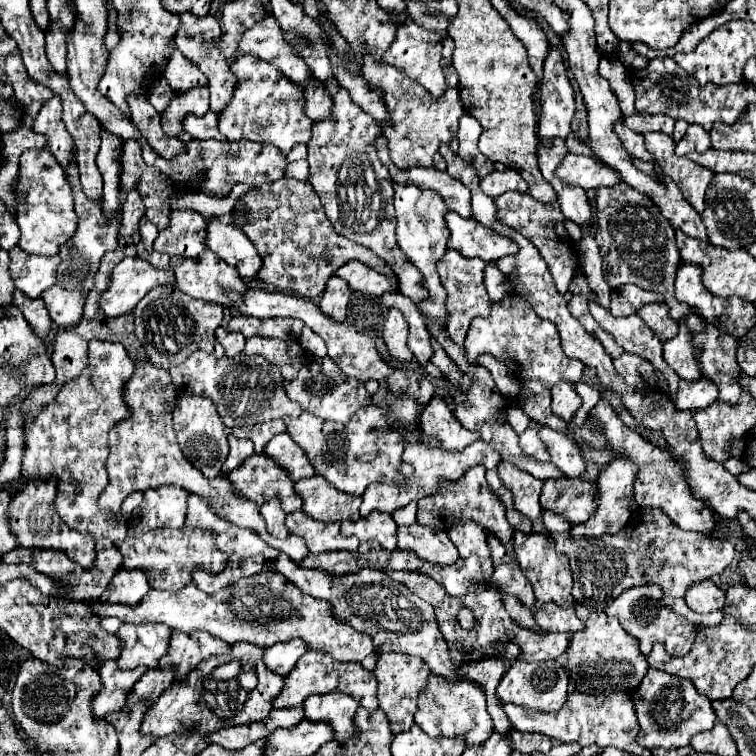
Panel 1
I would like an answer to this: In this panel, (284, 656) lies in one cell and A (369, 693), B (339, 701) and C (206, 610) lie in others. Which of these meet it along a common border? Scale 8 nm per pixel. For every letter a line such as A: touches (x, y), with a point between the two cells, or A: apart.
A: touches (296, 663)
B: apart
C: touches (288, 641)

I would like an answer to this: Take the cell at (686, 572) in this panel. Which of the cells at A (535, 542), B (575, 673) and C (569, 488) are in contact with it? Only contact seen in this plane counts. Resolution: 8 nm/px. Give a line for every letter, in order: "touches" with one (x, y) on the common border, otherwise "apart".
A: touches (569, 562)
B: touches (588, 608)
C: touches (559, 514)

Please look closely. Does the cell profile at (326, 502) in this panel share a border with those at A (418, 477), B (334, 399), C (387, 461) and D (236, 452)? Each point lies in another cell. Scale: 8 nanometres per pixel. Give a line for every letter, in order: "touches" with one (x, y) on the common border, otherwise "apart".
A: touches (359, 506)
B: apart
C: touches (336, 487)
D: apart

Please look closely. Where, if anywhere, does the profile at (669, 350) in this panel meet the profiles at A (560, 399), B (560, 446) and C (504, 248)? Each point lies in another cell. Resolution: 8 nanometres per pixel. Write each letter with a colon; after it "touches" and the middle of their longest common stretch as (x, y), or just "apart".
A: apart
B: apart
C: apart

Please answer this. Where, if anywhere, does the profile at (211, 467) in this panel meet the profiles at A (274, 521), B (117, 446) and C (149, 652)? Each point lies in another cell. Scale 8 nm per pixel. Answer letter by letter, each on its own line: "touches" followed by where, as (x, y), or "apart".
A: apart
B: touches (180, 447)
C: apart

